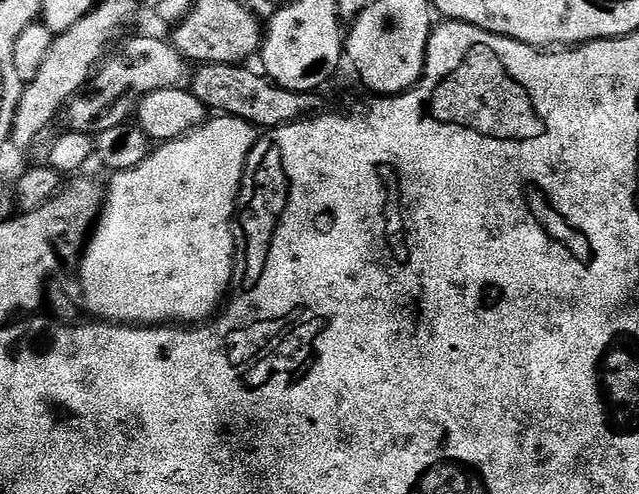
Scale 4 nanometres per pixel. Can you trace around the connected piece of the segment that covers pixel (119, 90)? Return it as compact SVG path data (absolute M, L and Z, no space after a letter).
M134 37L131 41L125 41L117 46L119 49L115 57L107 56L101 62L100 68L93 74L88 92L69 102L64 113L64 121L66 117L67 123L70 124L67 125L69 132L94 137L112 127L127 124L142 98L152 95L152 91L177 89L187 80L188 62L169 40Z

